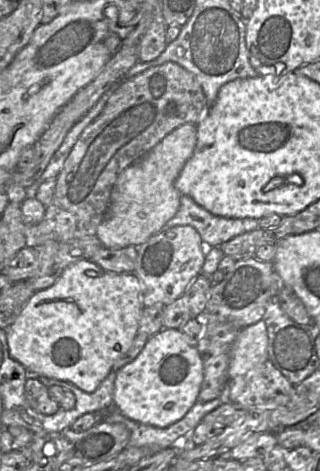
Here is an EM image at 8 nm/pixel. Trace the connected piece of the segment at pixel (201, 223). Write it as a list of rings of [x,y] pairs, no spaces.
[[[182,194],[179,209],[166,223],[165,228],[178,225],[194,227],[202,241],[212,246],[220,246],[238,235],[260,228],[257,219],[216,216],[198,205],[191,197]]]

